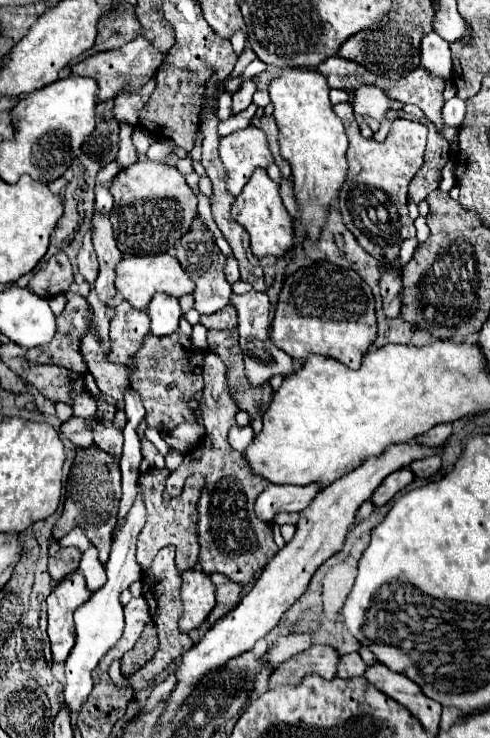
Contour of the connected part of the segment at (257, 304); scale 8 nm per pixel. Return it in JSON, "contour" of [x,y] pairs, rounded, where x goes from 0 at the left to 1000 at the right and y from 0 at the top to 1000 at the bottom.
{"contour":[[[508,394],[500,400],[476,400],[471,402],[471,411],[480,413],[484,419],[484,430],[488,430],[488,438],[484,438],[484,446],[488,446],[488,465],[492,465],[492,473],[496,473],[496,481],[500,481],[500,497],[504,497],[504,511],[508,511],[508,519],[516,524],[529,524],[533,519],[549,516],[557,508],[590,508],[598,505],[598,486],[590,486],[590,481],[582,481],[573,473],[561,470],[561,465],[553,462],[549,457],[549,443],[553,443],[553,435],[549,435],[549,402],[545,397],[529,397],[529,394]]]}

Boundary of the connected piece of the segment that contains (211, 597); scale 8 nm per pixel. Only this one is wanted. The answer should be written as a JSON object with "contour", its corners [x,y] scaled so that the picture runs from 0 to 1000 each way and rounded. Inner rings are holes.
{"contour":[[[386,771],[369,776],[369,820],[373,831],[365,839],[365,852],[386,858],[402,852],[439,820],[439,798],[427,782],[406,771]]]}

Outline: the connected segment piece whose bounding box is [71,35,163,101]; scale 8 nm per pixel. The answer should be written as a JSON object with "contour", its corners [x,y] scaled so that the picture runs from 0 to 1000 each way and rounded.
{"contour":[[[284,47],[280,53],[263,56],[251,64],[206,69],[206,72],[194,72],[194,75],[161,83],[157,88],[145,91],[145,99],[194,107],[198,118],[202,118],[198,137],[218,137],[218,134],[231,134],[255,115],[263,115],[263,121],[280,121],[280,115],[288,115],[288,110],[316,102],[316,96],[324,93],[329,85],[333,85],[333,75],[320,72],[320,66],[312,66],[312,61],[304,61],[304,56],[296,56],[296,50]]]}

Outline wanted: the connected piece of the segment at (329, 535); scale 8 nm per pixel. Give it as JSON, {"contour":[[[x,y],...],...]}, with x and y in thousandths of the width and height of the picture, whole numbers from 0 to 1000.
{"contour":[[[814,600],[794,603],[773,619],[753,619],[737,633],[729,633],[720,641],[680,652],[680,657],[663,660],[643,671],[643,676],[610,695],[610,709],[602,728],[582,736],[578,744],[565,747],[565,752],[545,763],[533,782],[520,787],[516,798],[492,812],[492,817],[467,828],[455,839],[447,839],[418,860],[414,866],[394,874],[386,882],[373,885],[369,901],[361,907],[361,928],[349,939],[345,961],[337,963],[333,977],[345,977],[353,966],[365,961],[365,950],[386,944],[386,934],[410,923],[418,909],[443,907],[443,901],[455,901],[455,896],[467,896],[508,879],[524,871],[524,866],[541,863],[573,839],[573,833],[622,804],[639,776],[651,771],[659,760],[667,760],[676,752],[696,747],[704,736],[704,725],[712,722],[716,711],[724,709],[729,690],[741,684],[745,676],[761,671],[761,665],[778,657],[778,652],[802,641],[806,636],[831,633],[835,627],[851,622],[867,622],[888,617],[888,606],[855,603],[855,600]]]}

